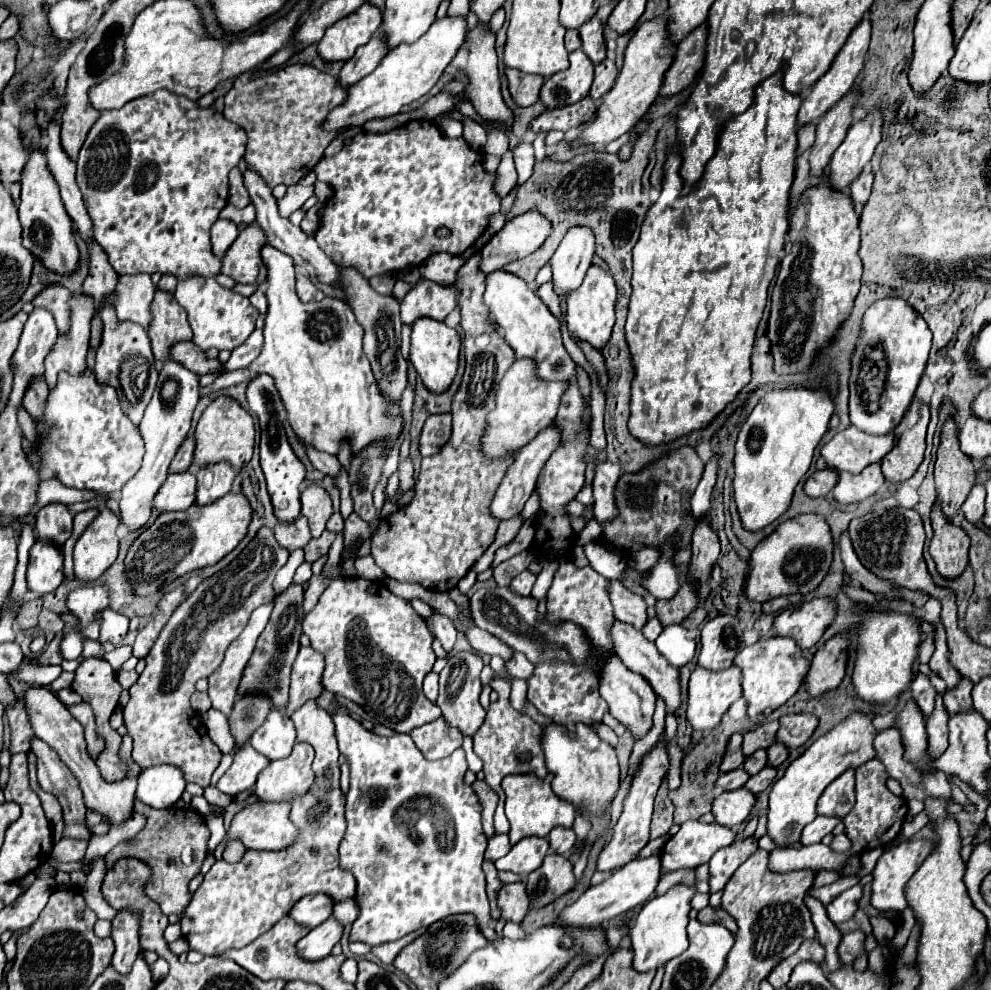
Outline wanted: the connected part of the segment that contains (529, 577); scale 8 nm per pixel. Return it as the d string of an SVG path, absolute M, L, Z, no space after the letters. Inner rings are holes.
M525 570L513 578L511 588L515 588L515 592L521 592L521 596L529 596L533 584L535 584L535 574L531 570Z

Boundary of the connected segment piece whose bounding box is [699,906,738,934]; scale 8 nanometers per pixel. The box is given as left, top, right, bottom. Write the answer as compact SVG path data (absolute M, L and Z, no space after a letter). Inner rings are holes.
M707 906L705 910L699 912L699 920L701 922L719 922L723 924L725 928L729 928L733 934L737 932L737 924L734 918L732 918L721 906L713 908L713 906Z

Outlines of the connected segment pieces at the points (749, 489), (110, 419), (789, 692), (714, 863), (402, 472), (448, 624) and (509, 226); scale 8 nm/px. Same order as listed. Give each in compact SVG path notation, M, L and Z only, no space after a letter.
M825 386L769 390L757 402L735 444L733 488L743 528L761 530L789 508L793 490L809 470L815 446L827 432L833 410L833 396Z
M91 368L77 376L59 372L59 380L45 402L45 418L37 422L39 444L29 454L31 464L43 478L55 476L65 486L107 494L121 490L139 470L145 454L141 430L123 412L115 388L99 384Z
M773 636L773 638L767 638L767 640L759 640L759 642L743 648L735 656L733 664L741 668L741 674L743 674L743 698L747 700L747 716L749 716L749 720L753 724L765 722L765 718L771 712L775 712L779 706L783 706L799 690L799 686L803 682L803 676L807 674L807 668L809 668L809 662L803 660L801 650L795 644L795 640L791 640L791 638L779 638L779 636Z
M739 838L731 846L721 848L711 860L709 860L709 872L711 872L711 892L721 890L727 880L733 876L733 872L757 850L757 838Z
M399 458L399 490L407 492L409 488L413 488L415 478L413 478L413 462L411 458Z
M431 608L431 614L427 616L427 624L431 626L435 638L437 638L437 640L443 644L443 648L449 652L449 650L453 648L455 636L457 636L457 630L455 630L453 622L447 620L445 614L441 614L441 612L437 612L435 608Z
M533 212L533 214L519 214L515 216L513 220L509 220L501 230L499 234L495 234L485 246L483 246L483 272L493 272L495 268L503 268L505 264L513 262L513 260L519 260L523 256L529 256L531 252L535 252L545 240L547 236L551 234L551 228L553 224L541 214L541 212Z

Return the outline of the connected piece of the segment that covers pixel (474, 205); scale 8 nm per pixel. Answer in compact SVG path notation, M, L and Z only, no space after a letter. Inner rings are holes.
M413 120L385 134L359 132L337 156L323 158L315 166L315 172L317 180L335 188L333 198L323 208L315 240L335 264L353 266L365 278L391 274L405 266L419 266L433 252L465 252L485 230L487 218L501 208L501 198L491 188L495 174L483 170L481 154L471 150L463 138L451 140L443 136L429 120ZM439 226L449 228L451 236L437 238L435 230Z

